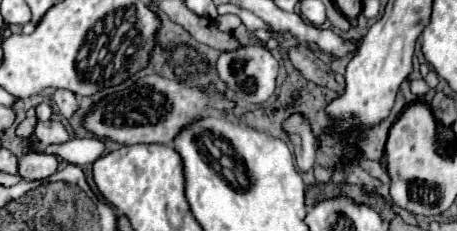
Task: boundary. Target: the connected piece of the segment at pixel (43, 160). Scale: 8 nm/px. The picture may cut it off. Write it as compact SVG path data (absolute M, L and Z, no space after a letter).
M22 155L18 161L18 173L26 181L40 181L54 175L58 159L54 155Z

